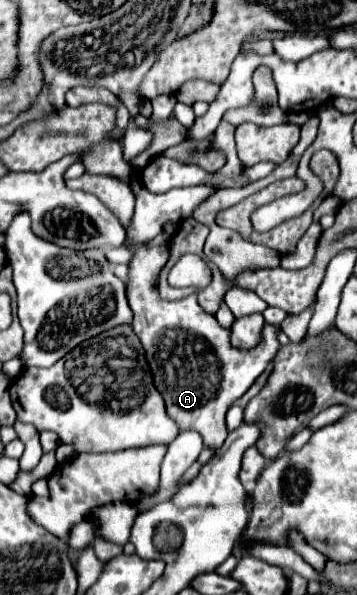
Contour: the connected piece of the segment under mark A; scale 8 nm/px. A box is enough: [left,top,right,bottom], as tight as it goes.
[128,243,280,449]

